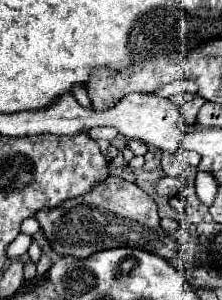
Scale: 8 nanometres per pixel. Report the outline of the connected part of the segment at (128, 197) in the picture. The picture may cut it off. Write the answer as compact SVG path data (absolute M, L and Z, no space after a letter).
M109 177L105 183L95 185L87 195L67 199L51 209L43 209L35 215L35 219L39 221L51 249L59 255L85 259L111 247L145 249L149 253L161 255L167 261L173 261L177 255L181 255L181 243L171 237L171 233L165 233L159 225L155 201L135 183L121 177Z

